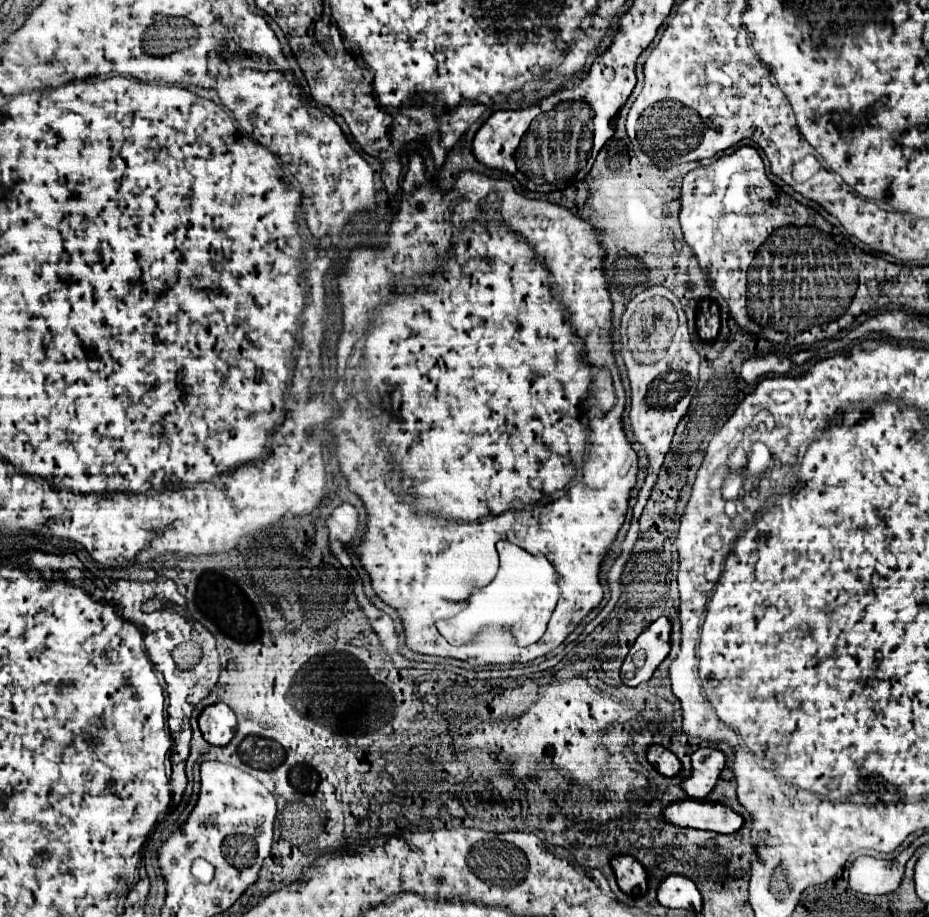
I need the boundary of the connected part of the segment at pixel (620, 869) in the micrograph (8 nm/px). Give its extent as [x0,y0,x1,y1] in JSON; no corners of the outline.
[612,855,648,895]

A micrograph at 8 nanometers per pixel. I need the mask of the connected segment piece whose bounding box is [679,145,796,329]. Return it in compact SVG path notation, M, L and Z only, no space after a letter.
M748 145L740 147L736 153L732 153L728 157L720 157L718 161L706 165L706 167L698 167L684 177L682 211L679 213L684 239L694 249L694 253L700 261L700 267L706 271L714 289L728 301L730 313L740 327L750 329L750 317L746 313L746 271L754 259L754 253L758 251L762 241L766 241L766 237L770 235L770 231L772 231L770 225L782 223L780 219L786 219L786 213L792 211L794 205L796 205L796 201L788 203L788 199L784 199L782 191L768 181L764 163L762 163L758 151Z

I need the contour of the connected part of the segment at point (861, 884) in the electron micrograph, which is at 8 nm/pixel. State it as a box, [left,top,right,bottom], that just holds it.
[850,849,912,895]

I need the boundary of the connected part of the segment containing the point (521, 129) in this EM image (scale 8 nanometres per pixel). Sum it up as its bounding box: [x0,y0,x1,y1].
[474,95,552,173]

